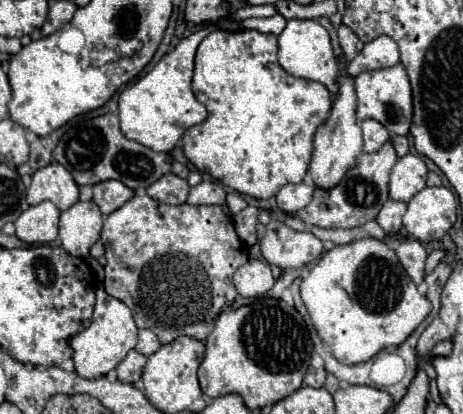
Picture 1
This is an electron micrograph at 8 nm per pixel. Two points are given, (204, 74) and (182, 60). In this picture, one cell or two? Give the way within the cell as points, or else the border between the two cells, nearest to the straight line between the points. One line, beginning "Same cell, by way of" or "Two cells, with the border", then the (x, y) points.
Two cells, with the border (193, 78), (197, 48), (199, 47), (199, 44), (214, 29), (216, 29)

